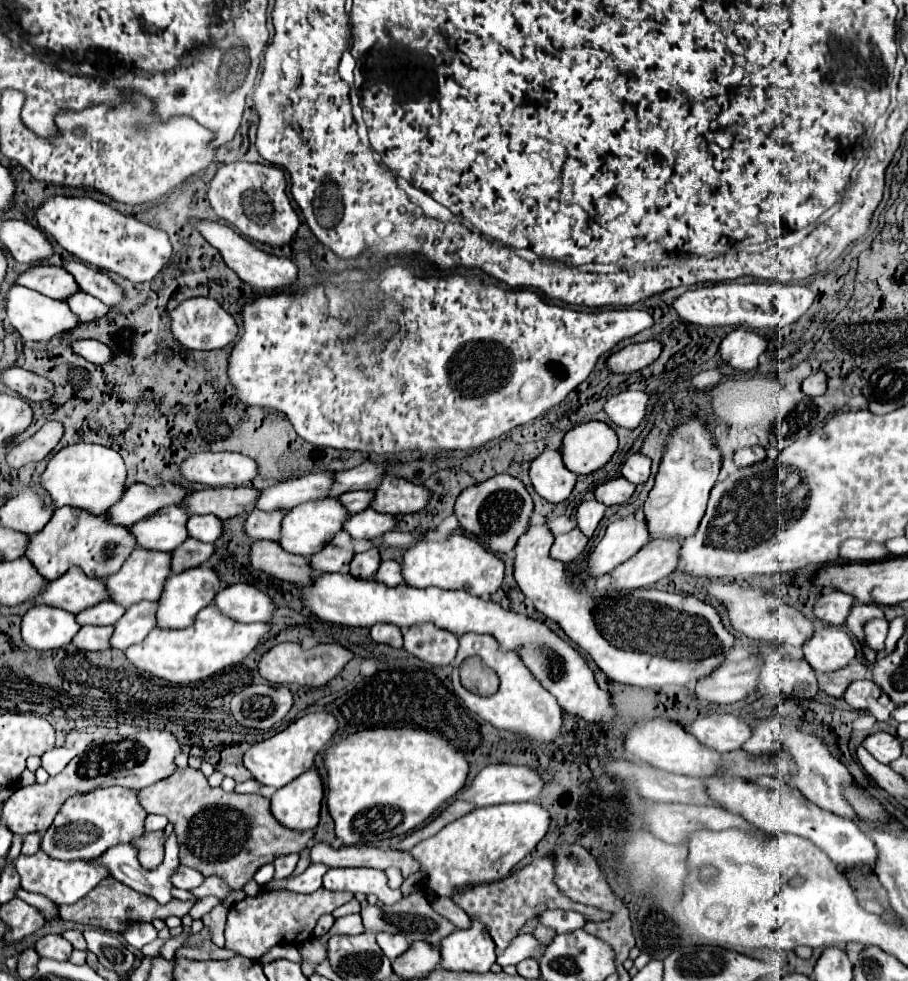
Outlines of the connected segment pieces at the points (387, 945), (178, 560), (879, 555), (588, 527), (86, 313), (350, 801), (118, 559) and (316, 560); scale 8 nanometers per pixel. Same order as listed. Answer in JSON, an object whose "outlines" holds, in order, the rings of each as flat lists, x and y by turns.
{"outlines":[[[378,934,378,946,390,960,396,960,410,944,402,934]],[[186,538,174,552,172,552,172,572,184,572,188,568,196,568,210,558,214,552,214,544,204,544,194,538]],[[846,540,840,546,840,560,844,562,876,562,888,556,884,544,874,544,866,540]],[[590,500,590,502,582,502,578,506,578,512,576,512,576,518,578,518,578,528,588,536,592,538,596,526,600,524,602,516,604,516,604,510,606,506,596,502,596,500]],[[86,292,72,294,72,296,68,296,64,302,70,306,70,310,72,310,74,314,78,314,78,320,80,320,80,322,98,320,98,318,102,318,104,314,108,314,108,310,110,310,106,304,98,302,98,298,90,296,90,294,86,294]],[[370,728,370,730,362,730,362,732,356,732,356,734,350,734,346,738,342,738,340,742,336,744,330,744,326,748,326,754,324,754,324,764,326,764,326,770,328,770,328,812,334,820,334,830,336,830,336,836,346,844,346,846,352,846,352,844,374,844,374,842,380,842,380,840,388,840,388,838,394,838,394,836,402,836,402,834,408,834,416,828,420,828,436,808,440,808,444,802,448,802,466,782,466,774,468,774,468,762,464,760,464,756,454,750,444,738,440,736,434,736,426,730,414,730,414,728]],[[70,506,56,510,50,522,42,532,30,536,30,544,26,548,26,558,30,558,32,566,46,578,60,578,70,566,78,566,90,578,104,578,106,574,114,574,120,570,122,562,130,556,130,550,136,548,134,536,124,526,110,526,102,516,86,514,84,510,74,510]],[[338,532,332,542,328,542,320,552,308,556,308,564,316,574,324,572,340,572,344,564,348,564,354,556,350,536,346,532]]]}

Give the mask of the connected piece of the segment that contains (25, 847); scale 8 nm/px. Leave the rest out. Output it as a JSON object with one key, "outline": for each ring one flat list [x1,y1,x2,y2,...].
{"outline":[[30,834,30,836,24,836,24,842,22,842,22,854,24,856,32,856,40,850,40,834]]}

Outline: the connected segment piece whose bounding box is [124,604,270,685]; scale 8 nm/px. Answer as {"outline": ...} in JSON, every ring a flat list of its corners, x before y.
{"outline":[[206,606,198,612,192,626,182,630,162,630,154,628,140,644,130,646,124,654,126,658,140,670,154,674,162,680,172,684,187,685,196,680,204,680,210,674,240,663,258,644,258,640,268,632,270,624,254,622,254,624,240,624,234,622,218,612,218,608]]}

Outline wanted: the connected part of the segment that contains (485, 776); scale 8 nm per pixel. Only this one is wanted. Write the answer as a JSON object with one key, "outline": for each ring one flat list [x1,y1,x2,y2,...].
{"outline":[[494,764,482,768,470,786,464,786,454,798,478,806,504,802,532,802,542,790,542,778,526,766]]}

